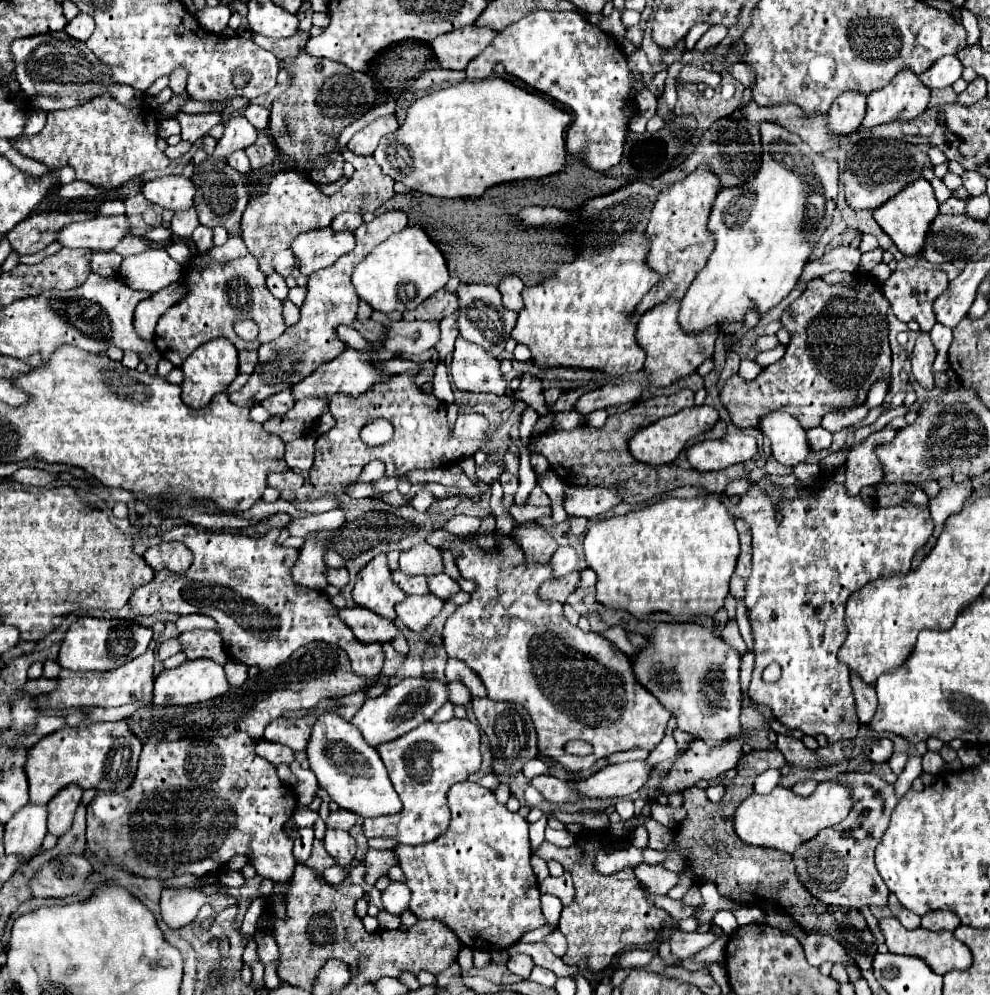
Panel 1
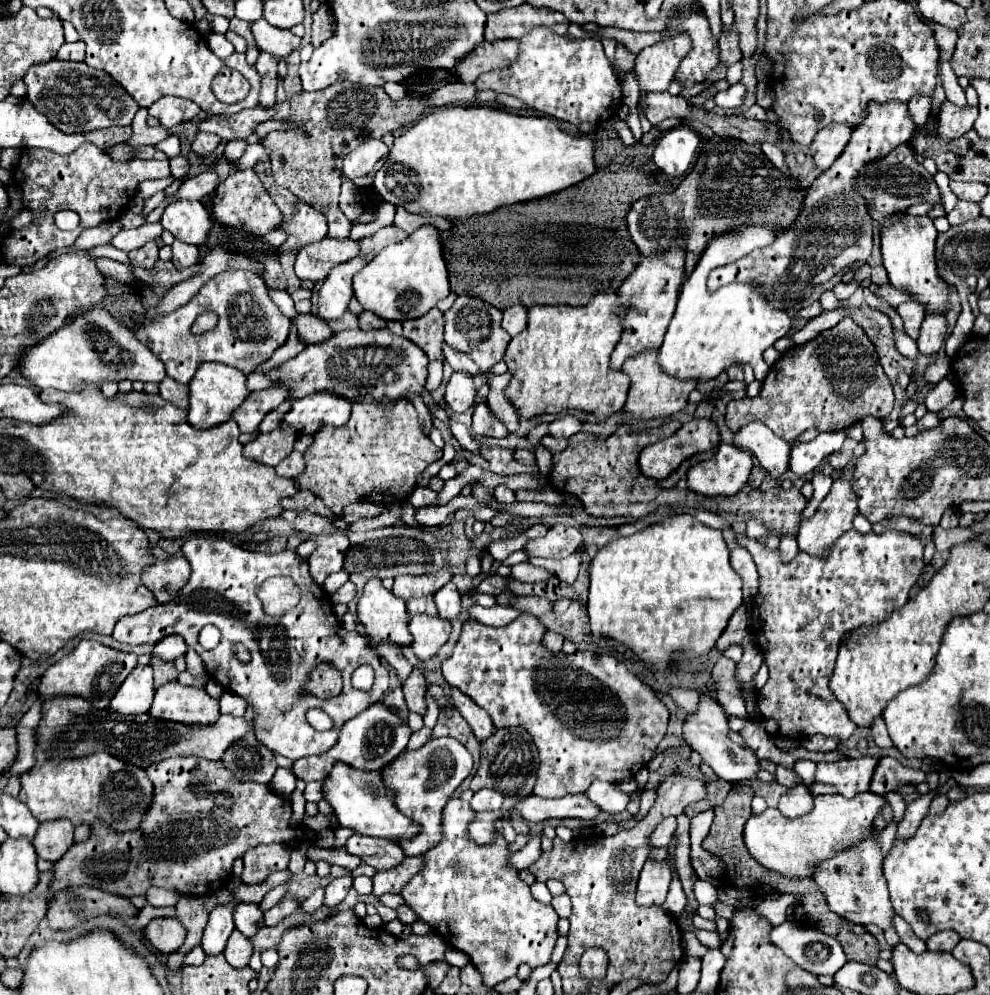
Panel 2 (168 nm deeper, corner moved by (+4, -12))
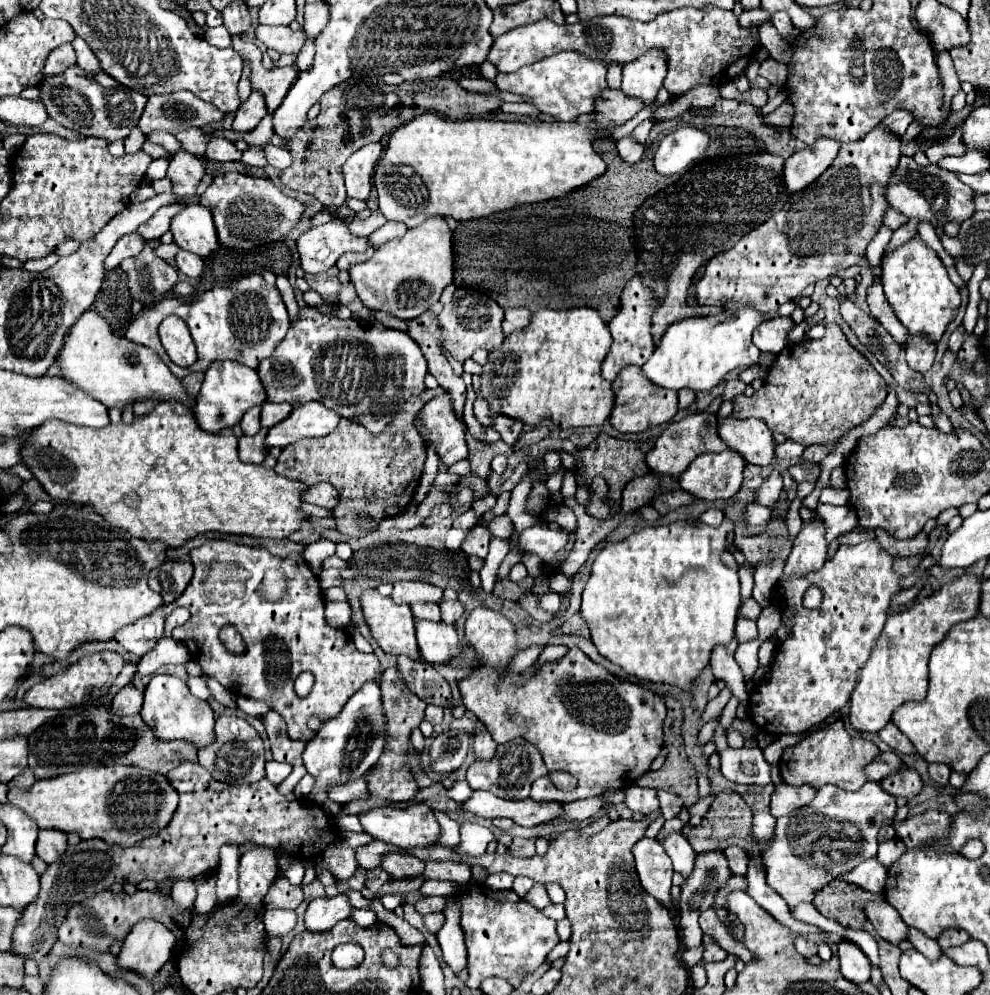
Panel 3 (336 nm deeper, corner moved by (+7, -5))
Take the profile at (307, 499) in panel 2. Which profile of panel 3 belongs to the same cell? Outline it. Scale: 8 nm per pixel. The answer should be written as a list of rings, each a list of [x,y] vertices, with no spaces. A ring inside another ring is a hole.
[[[319,482],[319,484],[311,486],[311,488],[307,488],[307,490],[301,494],[301,500],[331,510],[331,508],[337,504],[337,492],[335,492],[335,488],[333,488],[331,484]]]

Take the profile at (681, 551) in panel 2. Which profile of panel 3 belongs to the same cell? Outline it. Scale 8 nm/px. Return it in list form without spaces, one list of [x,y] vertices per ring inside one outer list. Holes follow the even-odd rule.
[[[675,522],[675,524],[667,524],[667,526],[647,526],[647,528],[633,532],[631,536],[627,536],[621,542],[609,542],[597,554],[597,558],[591,566],[591,576],[585,584],[583,602],[581,602],[581,614],[583,614],[583,618],[591,630],[591,640],[597,646],[599,654],[605,656],[607,660],[619,664],[625,672],[629,672],[633,676],[639,676],[639,678],[645,678],[651,682],[667,682],[667,684],[689,690],[691,682],[699,676],[699,672],[709,662],[709,654],[711,654],[713,646],[715,644],[727,644],[735,636],[737,608],[741,604],[739,576],[737,576],[737,570],[723,564],[721,556],[725,554],[725,550],[727,550],[727,538],[725,538],[723,528],[713,528],[713,526],[705,526],[705,524],[691,524],[691,522]]]

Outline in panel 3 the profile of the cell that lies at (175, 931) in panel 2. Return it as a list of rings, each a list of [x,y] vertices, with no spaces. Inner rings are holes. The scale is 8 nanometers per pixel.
[[[149,918],[141,920],[127,934],[119,952],[119,964],[137,970],[145,978],[153,978],[173,956],[175,942],[175,934],[165,924]]]

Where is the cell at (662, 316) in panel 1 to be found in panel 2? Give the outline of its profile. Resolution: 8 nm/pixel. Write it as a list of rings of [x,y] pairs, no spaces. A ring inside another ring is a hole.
[[[646,351],[646,353],[640,353],[632,359],[626,359],[626,363],[622,367],[622,371],[630,377],[628,401],[624,405],[624,411],[630,413],[632,417],[642,419],[642,421],[664,419],[664,417],[670,417],[670,415],[682,411],[684,405],[688,403],[690,391],[696,387],[696,381],[678,381],[678,379],[666,375],[658,367],[656,357],[658,357],[658,351]]]

